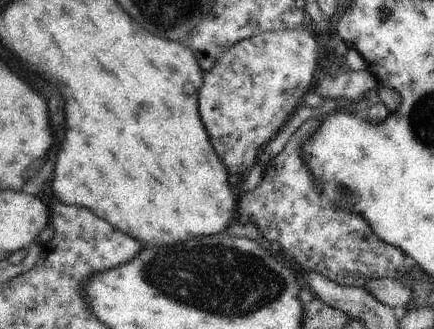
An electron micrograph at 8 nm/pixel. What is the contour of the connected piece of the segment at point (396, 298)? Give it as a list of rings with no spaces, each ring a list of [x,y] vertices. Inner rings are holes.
[[[378,278],[368,281],[364,289],[380,303],[392,307],[397,311],[404,311],[404,305],[412,299],[412,289],[406,283],[401,285],[400,280]]]

